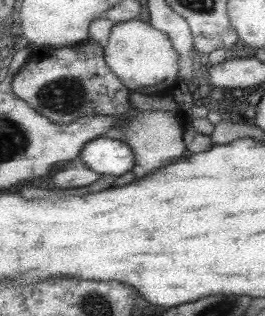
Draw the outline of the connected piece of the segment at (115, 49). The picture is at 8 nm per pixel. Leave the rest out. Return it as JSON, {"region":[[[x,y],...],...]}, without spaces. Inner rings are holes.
{"region":[[[134,19],[114,23],[111,27],[107,44],[103,47],[103,60],[111,73],[116,75],[130,92],[152,95],[168,93],[177,84],[179,55],[167,34],[162,33],[146,22]]]}

